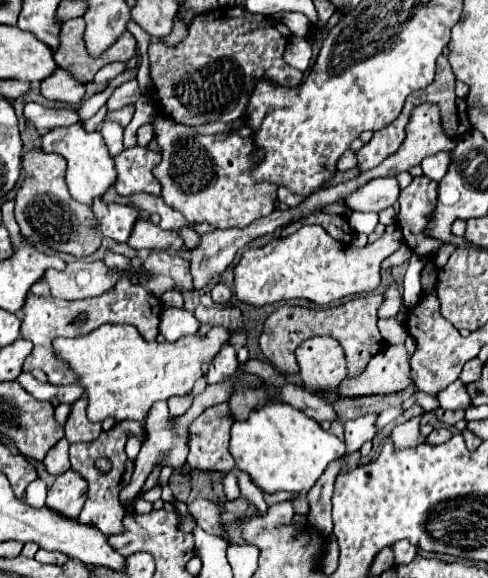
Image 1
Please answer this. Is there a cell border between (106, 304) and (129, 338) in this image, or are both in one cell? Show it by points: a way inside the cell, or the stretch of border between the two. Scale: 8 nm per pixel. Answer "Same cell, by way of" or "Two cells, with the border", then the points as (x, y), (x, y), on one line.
Two cells, with the border (80, 336), (85, 336), (104, 324), (131, 324), (138, 329), (144, 340), (148, 342), (157, 341)

